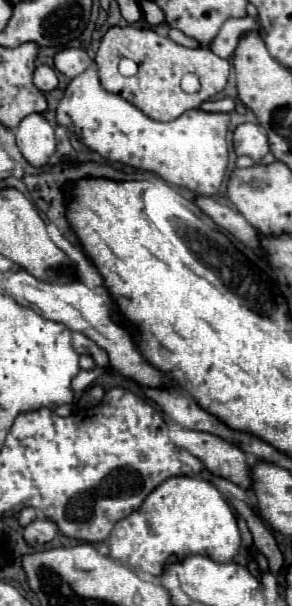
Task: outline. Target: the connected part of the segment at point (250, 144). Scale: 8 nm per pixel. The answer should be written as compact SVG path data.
M242 123L234 129L234 151L236 155L248 155L254 161L260 161L270 149L266 133L258 123Z

